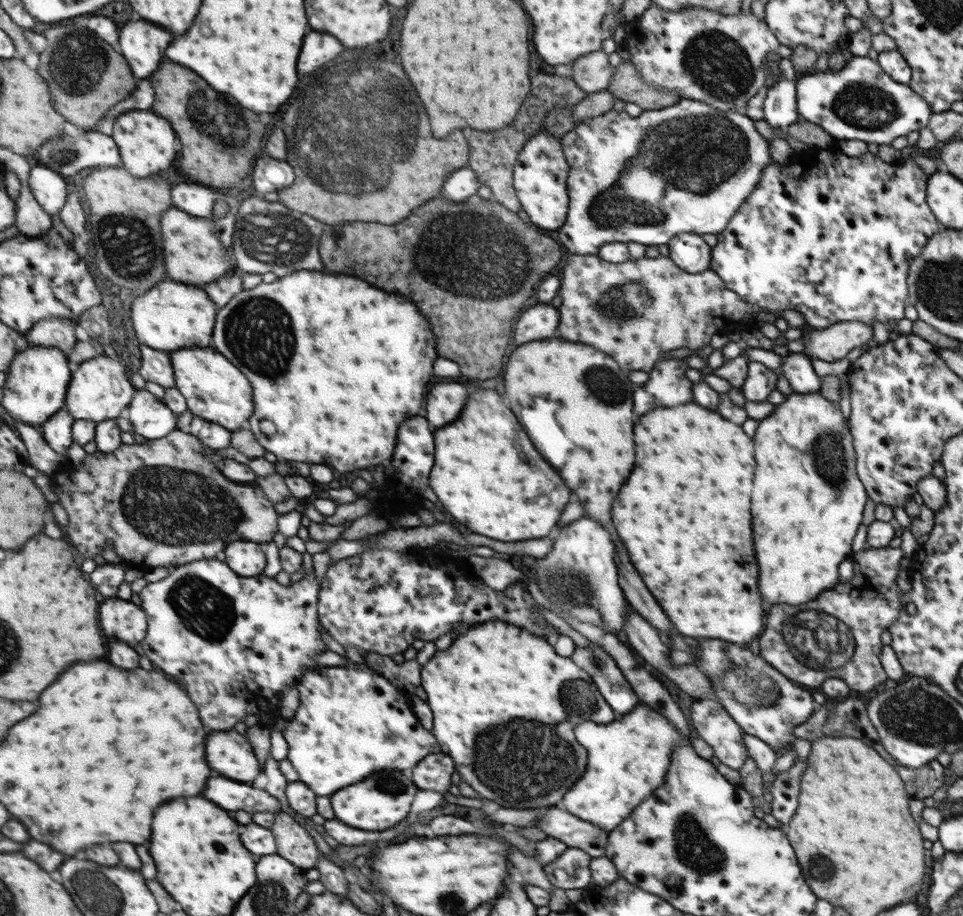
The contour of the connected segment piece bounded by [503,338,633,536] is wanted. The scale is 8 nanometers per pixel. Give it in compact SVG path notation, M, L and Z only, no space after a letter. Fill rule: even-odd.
M551 338L515 348L505 364L503 382L513 406L523 404L523 412L519 412L519 416L527 416L523 424L543 436L543 456L559 468L563 482L585 504L585 516L601 522L613 536L609 506L633 468L633 384L627 380L627 372L591 346Z

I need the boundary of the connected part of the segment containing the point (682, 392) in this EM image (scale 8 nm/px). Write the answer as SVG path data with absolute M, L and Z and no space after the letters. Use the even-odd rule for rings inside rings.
M659 359L648 372L647 381L635 390L635 414L645 414L647 406L679 406L694 402L692 382L685 377L687 368L683 359Z

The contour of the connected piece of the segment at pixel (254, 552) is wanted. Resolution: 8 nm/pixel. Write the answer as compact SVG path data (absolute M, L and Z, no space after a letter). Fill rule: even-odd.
M241 541L227 548L226 563L239 576L252 577L263 574L268 558L262 543Z

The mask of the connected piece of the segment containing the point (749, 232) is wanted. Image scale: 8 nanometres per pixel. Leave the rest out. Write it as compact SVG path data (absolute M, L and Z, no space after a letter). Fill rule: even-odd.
M835 148L821 149L816 156L809 149L801 153L803 159L800 166L789 162L787 165L779 167L771 163L762 171L758 186L739 206L737 214L726 225L726 229L716 235L716 244L711 247L710 252L710 270L719 276L728 289L739 295L745 302L757 305L763 312L781 313L787 308L796 310L803 316L805 324L814 329L827 328L841 321L861 321L871 326L875 320L878 320L890 330L888 324L890 320L901 321L903 318L903 304L907 298L905 278L907 278L907 267L909 267L910 260L920 254L920 250L933 234L942 231L941 224L935 220L925 201L928 175L908 159L903 159L901 166L889 166L889 163L881 162L869 151L859 158L849 158Z

